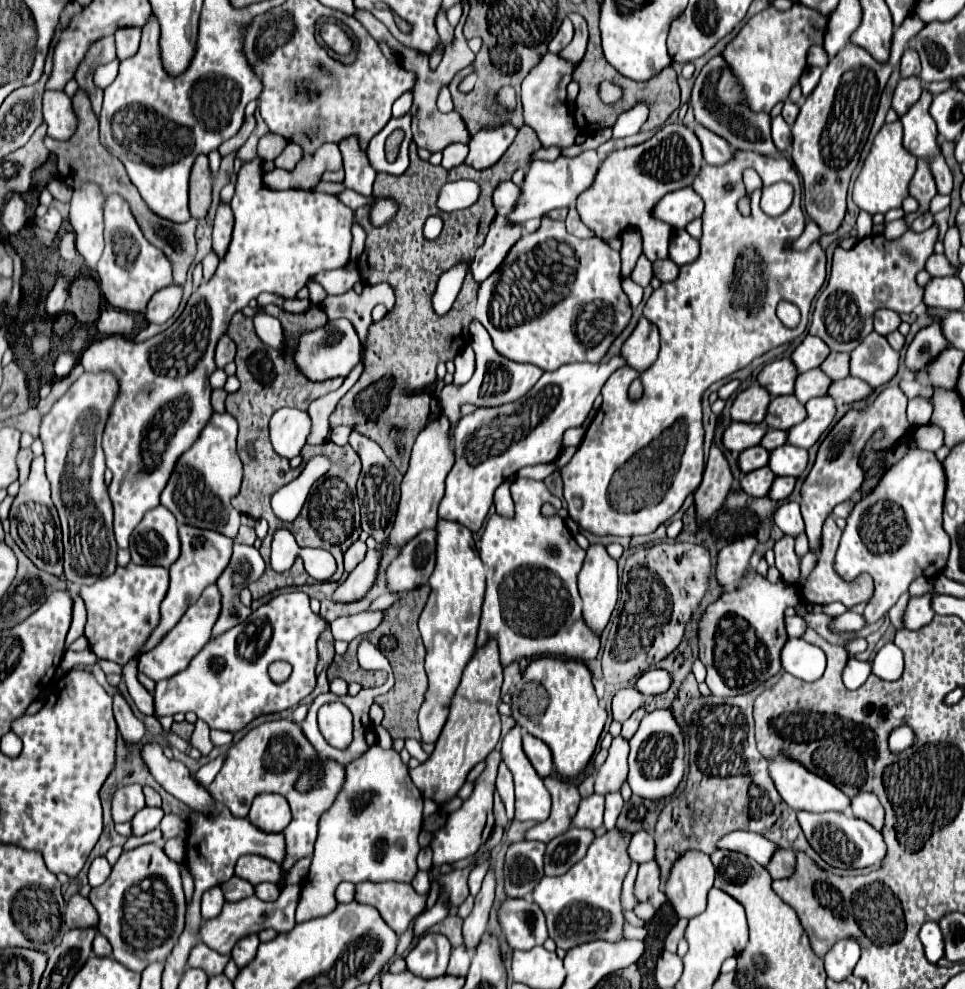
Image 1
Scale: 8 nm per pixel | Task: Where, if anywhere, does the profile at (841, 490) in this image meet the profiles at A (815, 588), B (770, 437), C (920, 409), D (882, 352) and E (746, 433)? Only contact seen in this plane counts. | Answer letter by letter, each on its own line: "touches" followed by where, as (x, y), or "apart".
A: touches (822, 527)
B: apart
C: touches (906, 415)
D: touches (884, 385)
E: apart

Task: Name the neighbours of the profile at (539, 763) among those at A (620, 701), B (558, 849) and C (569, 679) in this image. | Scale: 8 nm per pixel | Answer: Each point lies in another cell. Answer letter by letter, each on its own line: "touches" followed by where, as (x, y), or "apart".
A: apart
B: apart
C: touches (546, 744)

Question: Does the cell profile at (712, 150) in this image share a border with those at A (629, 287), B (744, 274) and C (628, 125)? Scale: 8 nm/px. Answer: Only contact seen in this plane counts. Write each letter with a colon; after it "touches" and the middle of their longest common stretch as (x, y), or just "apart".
A: apart
B: touches (722, 163)
C: apart

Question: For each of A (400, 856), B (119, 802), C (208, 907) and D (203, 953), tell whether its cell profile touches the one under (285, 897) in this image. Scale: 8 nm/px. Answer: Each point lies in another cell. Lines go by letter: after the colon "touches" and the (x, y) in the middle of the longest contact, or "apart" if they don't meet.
A: touches (297, 903)
B: apart
C: touches (217, 914)
D: touches (213, 949)

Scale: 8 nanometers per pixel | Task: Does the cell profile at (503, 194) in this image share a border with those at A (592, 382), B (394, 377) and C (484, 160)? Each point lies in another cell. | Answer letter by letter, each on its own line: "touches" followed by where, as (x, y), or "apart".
A: apart
B: touches (494, 189)
C: apart

